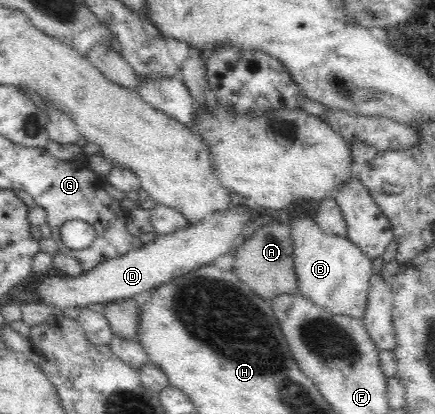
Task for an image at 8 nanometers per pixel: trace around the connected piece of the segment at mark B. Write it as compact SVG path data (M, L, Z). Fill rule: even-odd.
M308 212L302 217L294 217L288 225L294 245L292 257L297 293L330 313L360 320L366 311L369 282L374 275L370 257L347 238L320 230Z

